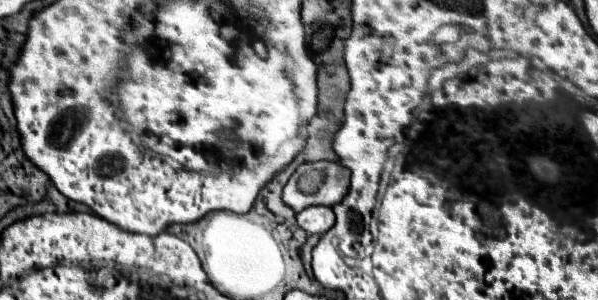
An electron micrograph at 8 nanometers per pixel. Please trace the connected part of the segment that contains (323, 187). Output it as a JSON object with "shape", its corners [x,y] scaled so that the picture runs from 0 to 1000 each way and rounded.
{"shape":[[[510,540],[477,620],[473,667],[503,707],[513,687],[560,687],[584,640],[587,573],[567,540]]]}

